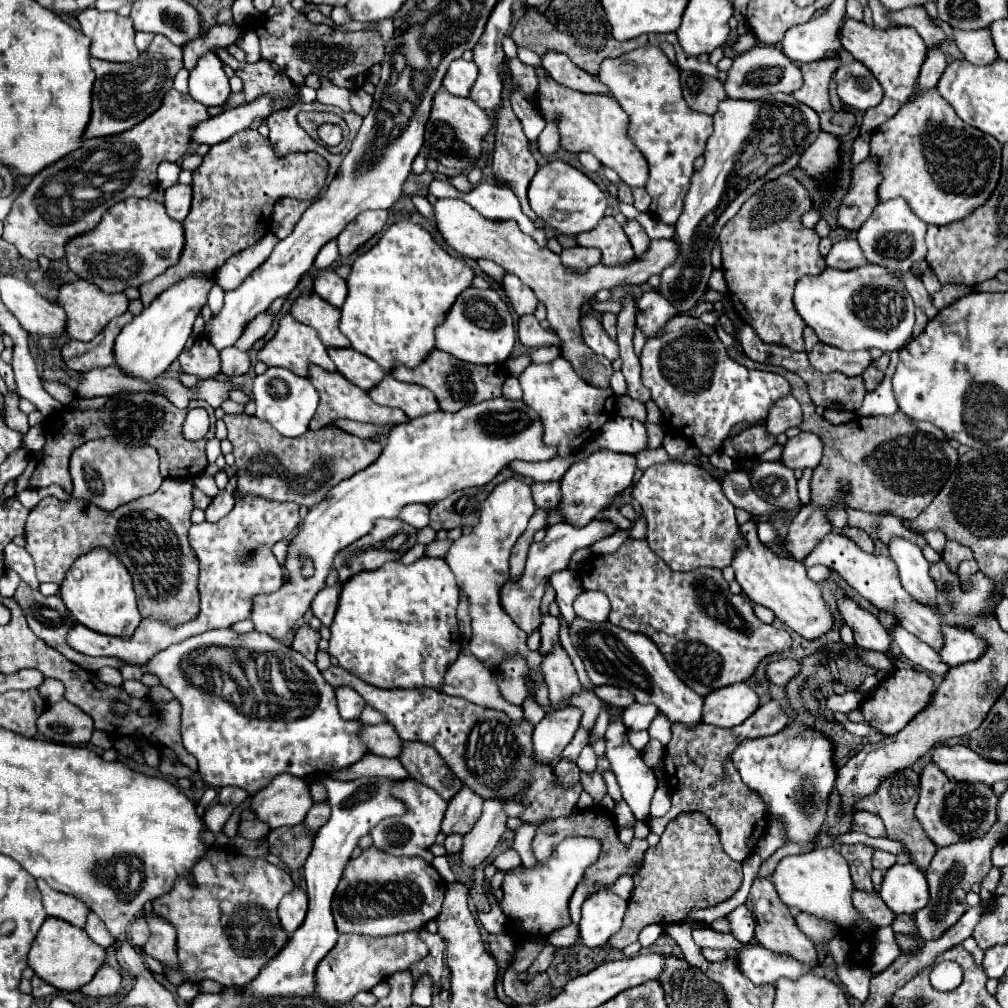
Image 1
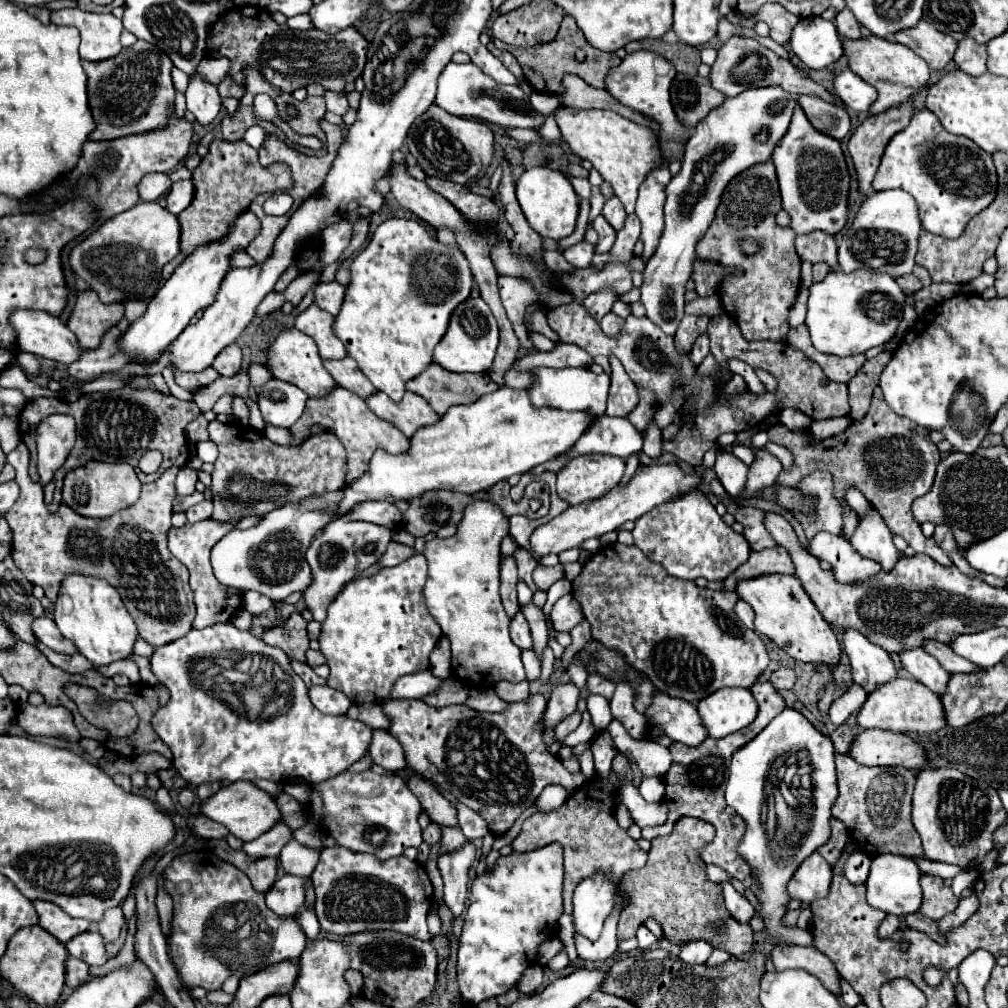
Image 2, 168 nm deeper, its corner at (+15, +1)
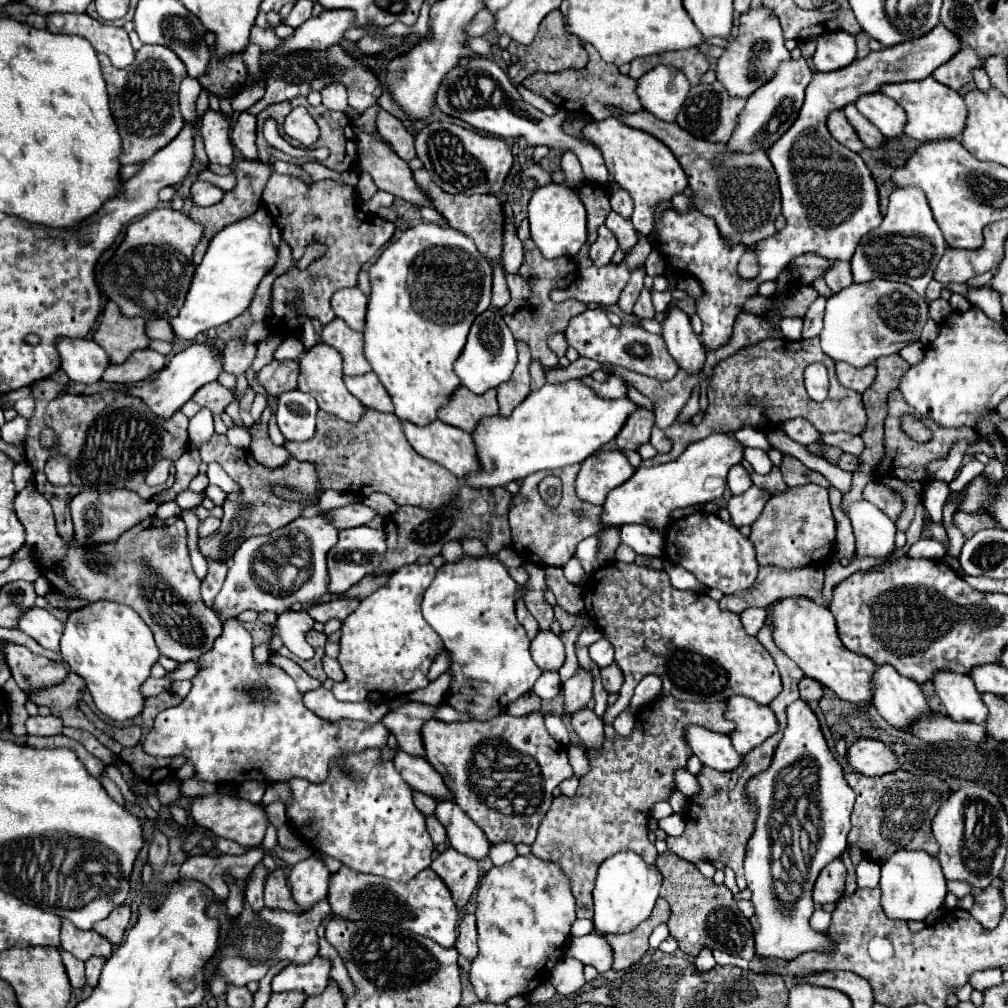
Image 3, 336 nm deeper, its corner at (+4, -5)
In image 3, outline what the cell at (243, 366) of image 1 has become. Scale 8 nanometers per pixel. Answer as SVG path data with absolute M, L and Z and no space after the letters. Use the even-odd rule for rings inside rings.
M234 337L224 345L222 355L224 355L224 371L232 375L242 375L250 369L256 357L256 343L248 343L246 337Z

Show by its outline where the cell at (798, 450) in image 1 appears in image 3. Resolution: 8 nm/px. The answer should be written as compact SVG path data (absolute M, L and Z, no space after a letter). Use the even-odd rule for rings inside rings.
M752 485L746 493L734 495L728 501L728 513L730 513L730 525L740 529L742 525L752 525L762 513L762 507L770 499L770 493Z

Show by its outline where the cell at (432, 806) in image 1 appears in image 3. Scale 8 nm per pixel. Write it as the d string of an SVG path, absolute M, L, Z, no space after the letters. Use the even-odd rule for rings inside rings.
M372 749L362 751L362 755L344 755L344 759L336 759L336 763L332 763L332 775L328 775L324 783L290 779L288 785L292 799L286 803L286 817L312 849L340 859L352 871L380 875L392 881L408 881L422 869L430 867L434 843L426 831L424 815L416 809L408 783L404 783L400 773L396 773L392 761L382 761L380 751Z

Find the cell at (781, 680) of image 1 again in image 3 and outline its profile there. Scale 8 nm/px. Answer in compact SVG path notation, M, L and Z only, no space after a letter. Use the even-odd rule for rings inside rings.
M808 677L800 681L800 697L804 701L820 701L822 695L824 695L824 687L818 681L808 679Z

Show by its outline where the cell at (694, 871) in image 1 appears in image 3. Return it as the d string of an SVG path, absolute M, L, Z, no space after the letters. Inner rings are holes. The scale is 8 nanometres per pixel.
M670 851L658 855L656 867L664 877L660 897L664 897L672 907L672 915L668 919L670 935L678 939L680 951L696 957L704 947L708 947L728 951L730 955L740 955L746 961L754 959L752 925L738 911L734 895L726 885L716 885L712 879L706 879L694 863L688 863Z

